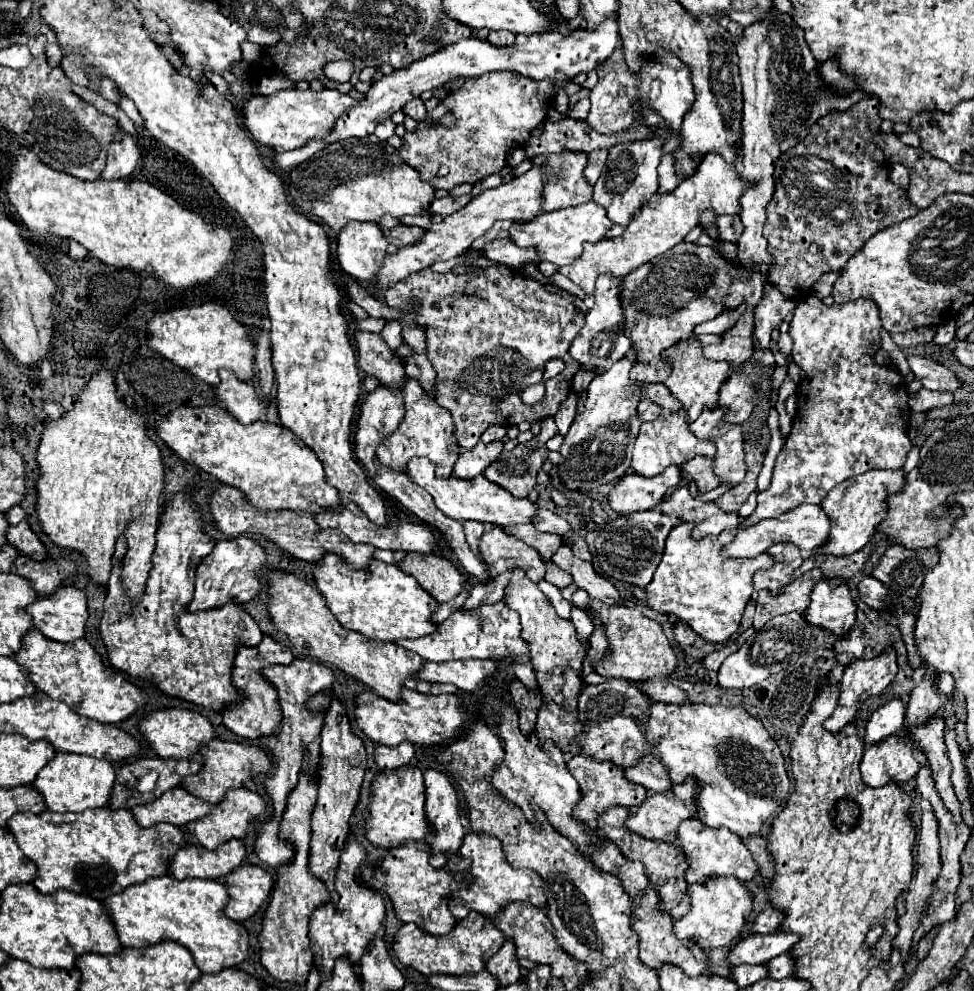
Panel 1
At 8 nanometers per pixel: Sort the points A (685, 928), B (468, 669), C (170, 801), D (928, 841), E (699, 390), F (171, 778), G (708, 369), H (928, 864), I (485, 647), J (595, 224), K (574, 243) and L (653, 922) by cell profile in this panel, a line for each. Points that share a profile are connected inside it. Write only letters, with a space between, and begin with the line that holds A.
A
B
C
D H
E G
F
I
J K
L

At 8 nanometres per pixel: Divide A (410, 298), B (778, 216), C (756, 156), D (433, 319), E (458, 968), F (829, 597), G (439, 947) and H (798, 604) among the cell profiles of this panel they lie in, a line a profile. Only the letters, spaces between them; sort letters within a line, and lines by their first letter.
A D
B
C
E G
F
H

